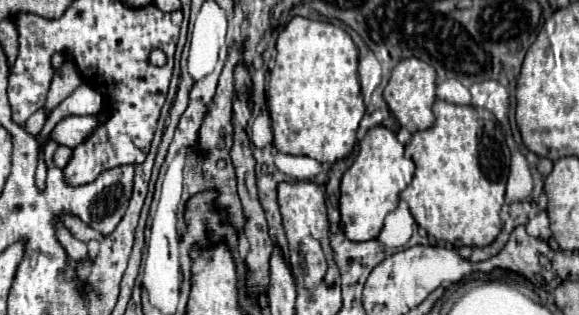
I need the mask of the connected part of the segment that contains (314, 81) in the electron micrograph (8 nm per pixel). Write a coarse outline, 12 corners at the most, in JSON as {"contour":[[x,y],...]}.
{"contour":[[295,16],[268,81],[276,151],[350,155],[358,49]]}

